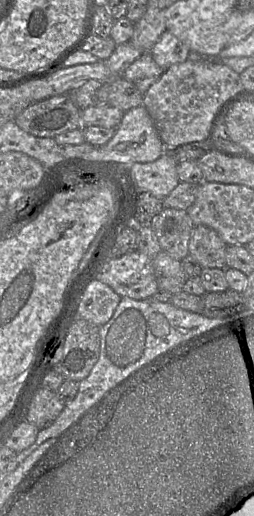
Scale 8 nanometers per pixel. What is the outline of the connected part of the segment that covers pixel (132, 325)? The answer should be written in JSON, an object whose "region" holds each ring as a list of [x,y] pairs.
{"region":[[[121,297],[111,318],[99,326],[99,358],[89,375],[78,382],[76,396],[72,401],[64,404],[57,418],[48,426],[39,429],[34,443],[17,453],[18,464],[46,440],[63,435],[108,390],[140,367],[176,345],[230,321],[237,321],[237,319],[209,318],[201,313],[178,308],[168,301],[157,301],[152,297],[142,300]]]}

